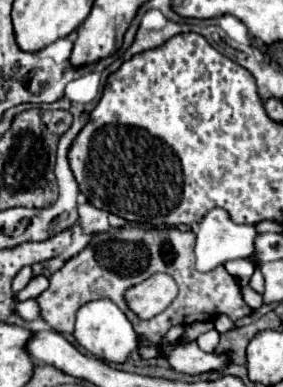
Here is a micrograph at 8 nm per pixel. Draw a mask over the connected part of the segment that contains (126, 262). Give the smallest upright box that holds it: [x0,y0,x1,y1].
[37,226,251,346]

